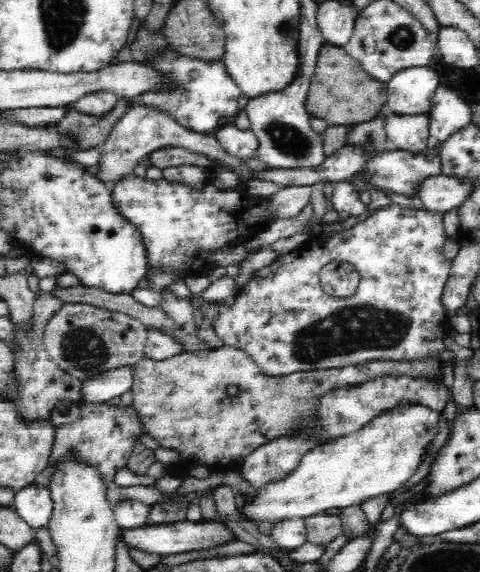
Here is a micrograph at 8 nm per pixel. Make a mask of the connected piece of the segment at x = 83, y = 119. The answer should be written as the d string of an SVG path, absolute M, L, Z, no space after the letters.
M120 98L118 107L112 109L112 113L108 113L102 119L94 119L89 115L70 109L64 114L63 119L48 125L48 127L49 129L53 127L63 137L64 143L59 148L61 153L69 155L72 152L86 151L87 149L99 149L128 108L129 101Z

